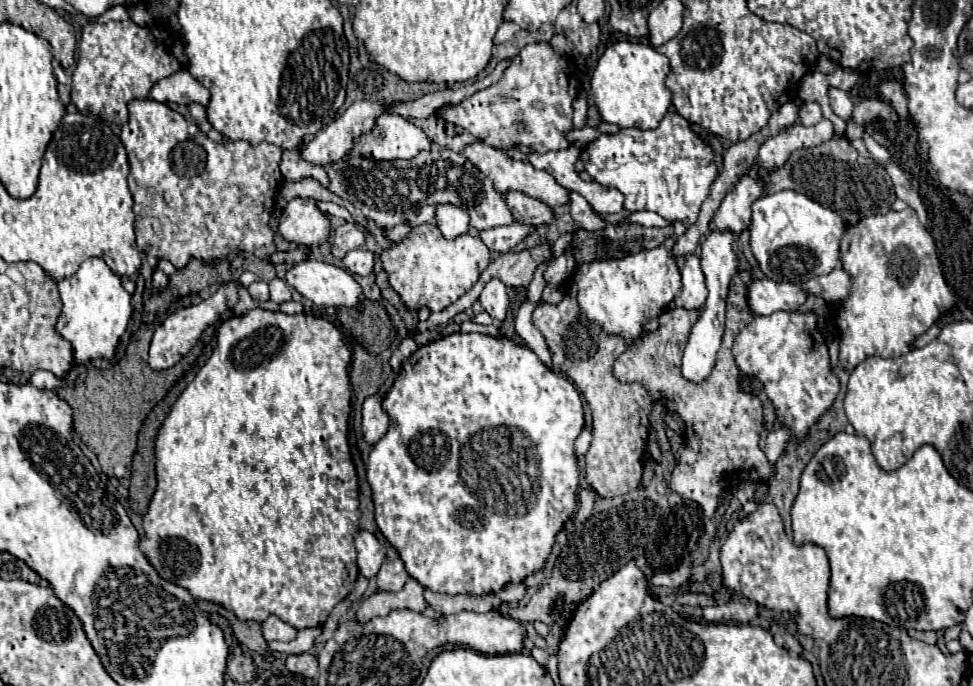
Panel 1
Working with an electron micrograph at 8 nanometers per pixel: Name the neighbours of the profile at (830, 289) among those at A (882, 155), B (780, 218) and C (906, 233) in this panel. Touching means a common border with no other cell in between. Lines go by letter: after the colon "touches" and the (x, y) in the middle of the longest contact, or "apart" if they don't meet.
A: apart
B: touches (819, 275)
C: touches (850, 286)

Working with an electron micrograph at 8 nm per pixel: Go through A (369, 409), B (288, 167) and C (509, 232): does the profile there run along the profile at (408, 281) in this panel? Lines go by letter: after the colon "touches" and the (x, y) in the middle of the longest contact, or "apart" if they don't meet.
A: apart
B: apart
C: touches (482, 241)

